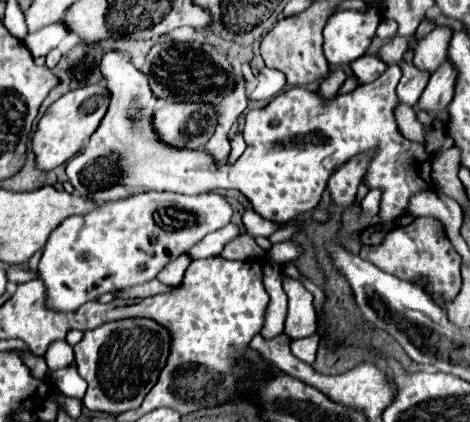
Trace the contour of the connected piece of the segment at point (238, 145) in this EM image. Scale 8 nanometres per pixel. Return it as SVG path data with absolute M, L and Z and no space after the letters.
M237 134L235 136L235 140L231 142L231 146L233 146L233 150L231 150L231 156L227 159L227 164L231 165L243 154L243 150L245 150L245 142L243 142L243 136L241 134Z

